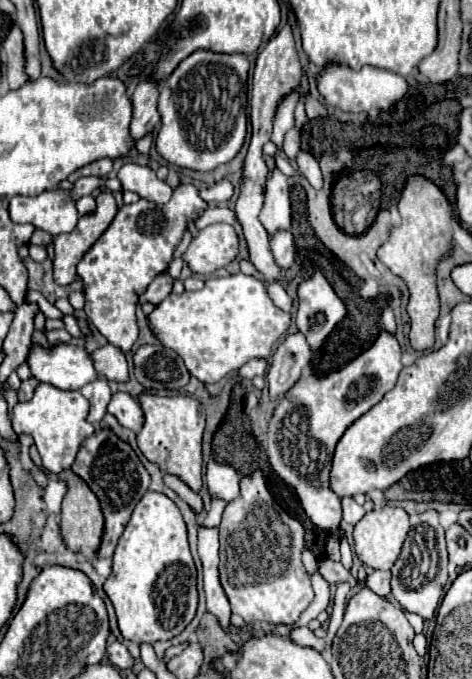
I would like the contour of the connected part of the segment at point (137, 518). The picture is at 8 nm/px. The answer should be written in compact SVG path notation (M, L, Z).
M145 492L127 522L113 554L113 568L105 580L105 594L113 602L125 640L171 640L193 620L197 610L197 570L189 552L187 526L173 500L159 492Z

